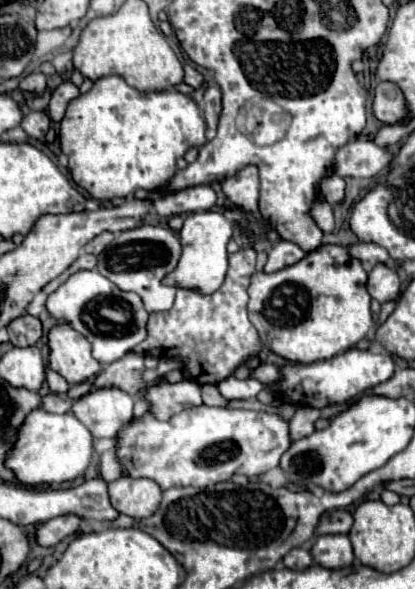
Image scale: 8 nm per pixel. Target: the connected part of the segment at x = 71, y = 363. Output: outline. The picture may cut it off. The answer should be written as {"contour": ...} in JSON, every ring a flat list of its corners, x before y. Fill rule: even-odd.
{"contour":[[59,321,47,335,49,367,63,375,69,385,83,383,101,371,101,363,91,355,91,343,67,321]]}

